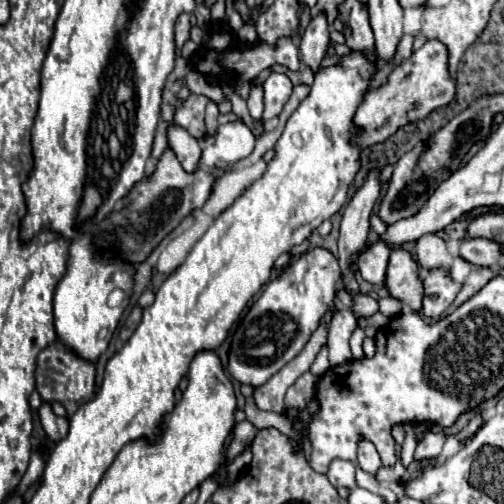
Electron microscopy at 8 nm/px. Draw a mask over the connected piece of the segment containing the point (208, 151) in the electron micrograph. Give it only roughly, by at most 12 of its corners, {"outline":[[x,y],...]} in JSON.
{"outline":[[240,120],[204,138],[200,164],[228,170],[254,150]]}

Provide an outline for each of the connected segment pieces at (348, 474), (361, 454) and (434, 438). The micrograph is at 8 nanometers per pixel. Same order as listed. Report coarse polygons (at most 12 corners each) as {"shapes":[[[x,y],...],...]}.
{"shapes":[[[332,460],[326,476],[332,486],[354,488],[354,464]],[[358,438],[358,464],[376,474],[382,466],[376,446]],[[428,432],[418,442],[416,460],[436,458],[448,436]]]}

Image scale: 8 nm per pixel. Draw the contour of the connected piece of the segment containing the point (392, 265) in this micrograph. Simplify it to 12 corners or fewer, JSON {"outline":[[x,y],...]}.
{"outline":[[392,250],[384,286],[412,312],[422,310],[420,266],[408,250]]}

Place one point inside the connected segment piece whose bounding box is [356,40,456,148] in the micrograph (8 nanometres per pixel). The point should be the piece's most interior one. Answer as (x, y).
(418, 86)

